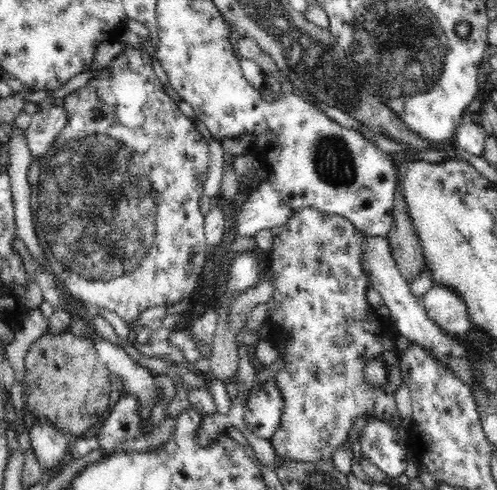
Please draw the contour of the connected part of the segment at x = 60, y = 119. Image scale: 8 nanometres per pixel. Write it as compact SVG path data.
M57 105L44 107L31 116L25 137L33 159L48 154L67 120L68 115L64 107Z

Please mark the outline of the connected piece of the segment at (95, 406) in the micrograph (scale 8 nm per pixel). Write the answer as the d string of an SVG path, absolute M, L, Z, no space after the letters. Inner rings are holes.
M66 330L60 335L44 333L34 341L26 357L26 404L36 418L44 418L68 436L84 436L84 432L104 420L110 398L109 368L98 358L94 343Z

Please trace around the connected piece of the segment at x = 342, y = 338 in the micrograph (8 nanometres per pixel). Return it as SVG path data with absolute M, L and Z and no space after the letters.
M313 207L302 208L298 211L292 212L290 218L283 226L275 227L272 231L272 240L270 252L270 267L271 280L274 281L274 292L268 300L268 314L272 324L276 326L276 334L274 334L274 340L270 343L274 345L282 346L284 348L284 362L286 362L286 368L276 372L276 383L278 383L278 390L282 393L282 416L281 424L276 430L274 437L271 440L276 453L286 461L296 461L300 463L318 463L318 462L331 462L333 455L336 453L338 448L347 444L351 436L351 432L354 431L353 424L357 418L363 414L368 417L379 418L385 420L386 423L390 424L394 429L398 430L402 427L402 420L399 414L374 414L374 402L378 400L378 396L382 394L380 390L376 390L375 387L370 388L366 380L364 379L364 368L368 362L372 362L374 358L378 356L383 357L383 361L388 364L388 368L392 366L398 366L398 351L396 350L395 340L380 340L379 334L384 334L384 321L375 319L374 308L370 306L366 299L366 290L371 287L369 283L368 271L364 267L364 258L366 255L366 241L363 238L363 232L357 230L347 218L338 216L337 214L322 214L320 210L314 210Z

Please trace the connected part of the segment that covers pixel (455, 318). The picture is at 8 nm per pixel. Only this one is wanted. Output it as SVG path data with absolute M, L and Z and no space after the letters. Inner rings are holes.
M432 285L422 296L422 309L438 328L452 337L466 337L470 330L466 301L446 285Z

